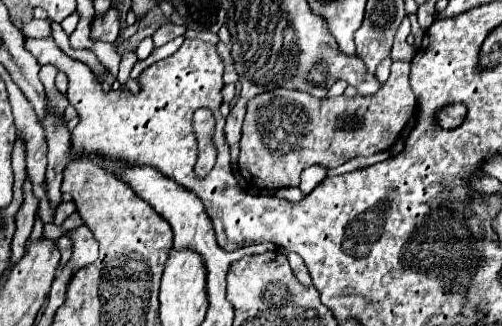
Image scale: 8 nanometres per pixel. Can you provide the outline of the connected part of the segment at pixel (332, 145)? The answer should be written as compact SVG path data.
M393 62L389 80L373 96L313 98L307 92L277 88L249 100L243 122L239 172L263 190L299 186L303 168L319 164L337 168L357 156L389 151L409 118L415 114L415 96L409 84L409 62Z

